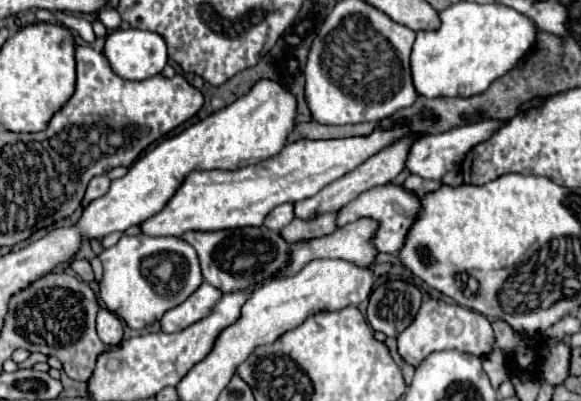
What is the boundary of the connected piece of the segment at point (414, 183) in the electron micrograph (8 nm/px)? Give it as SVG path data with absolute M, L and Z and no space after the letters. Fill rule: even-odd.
M410 175L403 183L404 187L414 193L419 197L423 197L429 193L429 191L435 191L438 189L442 182L425 180L417 175Z

